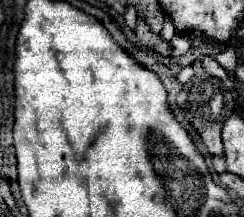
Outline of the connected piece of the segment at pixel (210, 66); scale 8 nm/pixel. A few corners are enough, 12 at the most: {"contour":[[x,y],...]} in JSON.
{"contour":[[203,57],[201,67],[209,75],[223,77],[225,69],[221,69],[213,57]]}

